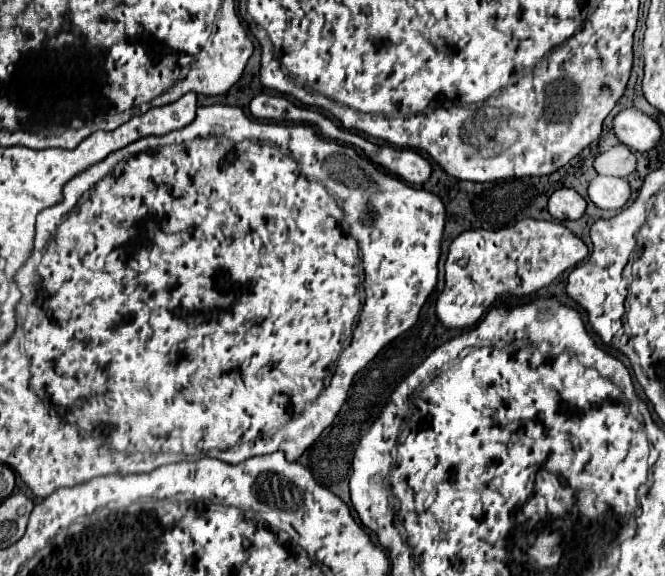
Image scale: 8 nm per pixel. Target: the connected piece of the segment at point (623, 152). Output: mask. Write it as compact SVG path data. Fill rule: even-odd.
M615 146L603 154L599 154L593 162L597 174L605 176L629 176L635 170L635 154L625 146Z

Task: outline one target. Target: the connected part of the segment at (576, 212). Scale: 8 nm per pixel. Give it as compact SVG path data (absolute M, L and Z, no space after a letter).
M559 188L549 198L549 214L557 220L577 220L585 212L587 202L571 188Z

